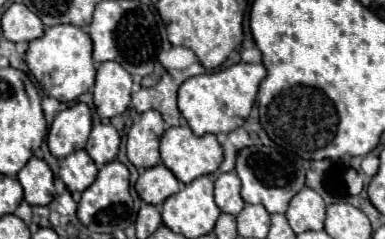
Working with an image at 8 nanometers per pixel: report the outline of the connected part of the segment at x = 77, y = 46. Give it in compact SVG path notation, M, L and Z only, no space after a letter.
M56 25L46 29L46 33L40 39L34 39L28 45L26 63L30 67L30 73L46 91L46 95L58 101L64 101L64 103L74 101L76 97L80 97L82 93L94 87L96 69L92 61L92 41L90 41L90 35L80 27Z

